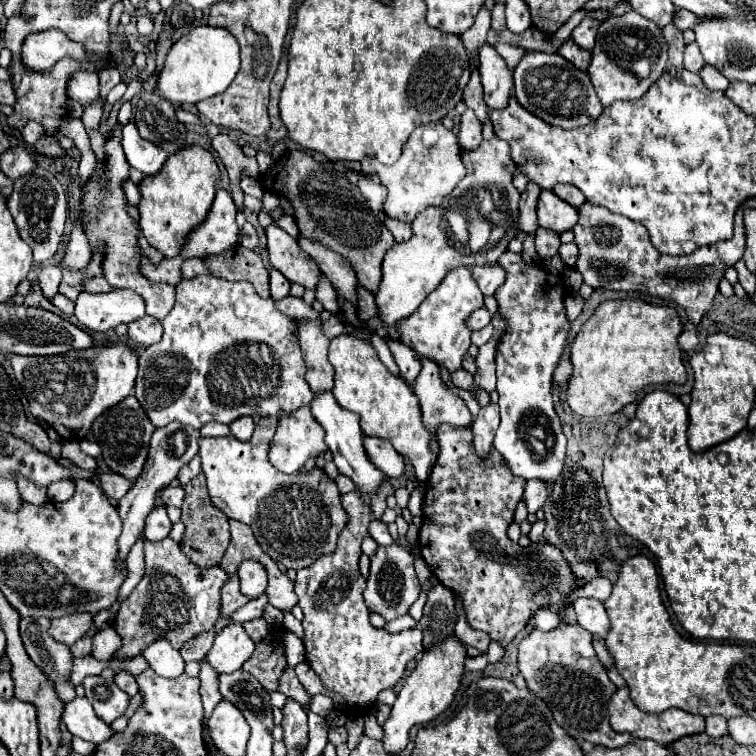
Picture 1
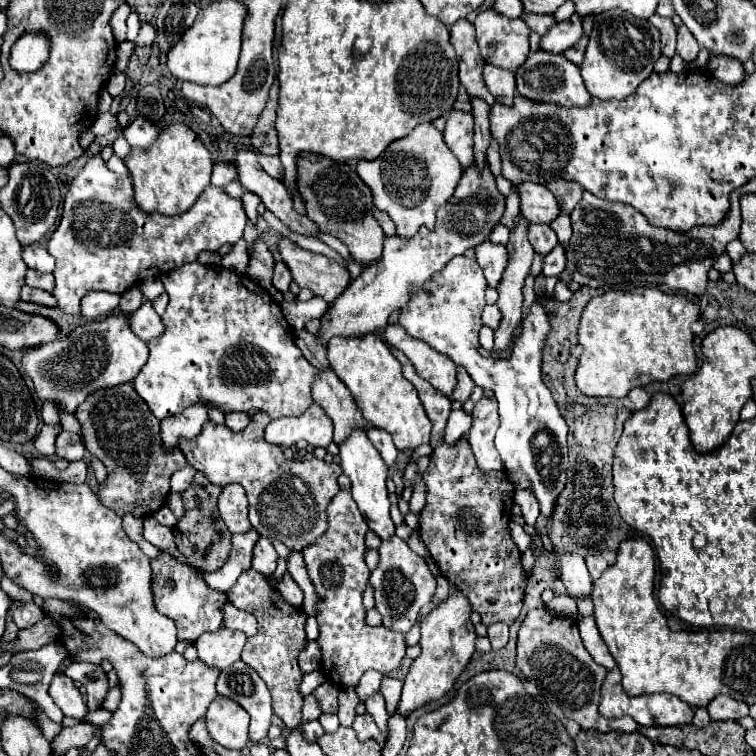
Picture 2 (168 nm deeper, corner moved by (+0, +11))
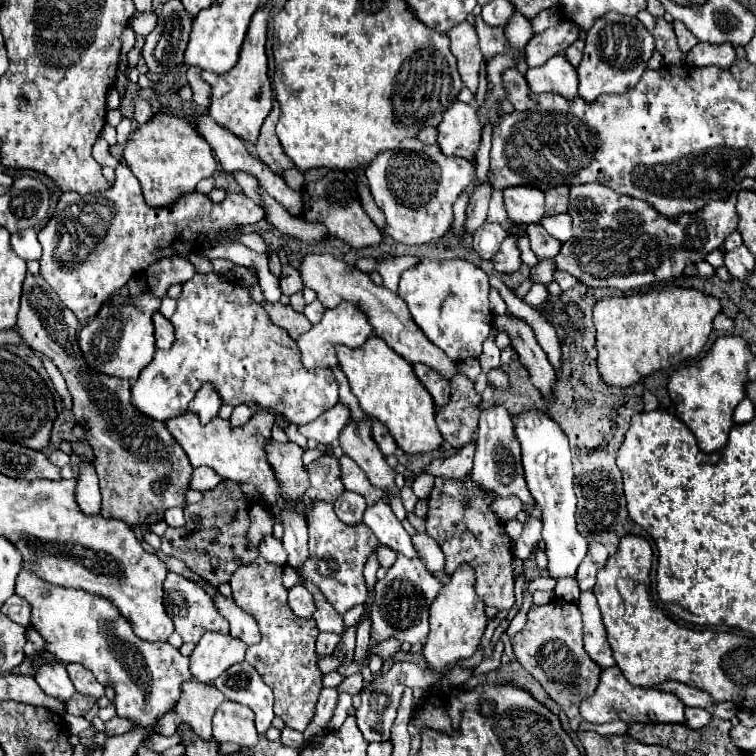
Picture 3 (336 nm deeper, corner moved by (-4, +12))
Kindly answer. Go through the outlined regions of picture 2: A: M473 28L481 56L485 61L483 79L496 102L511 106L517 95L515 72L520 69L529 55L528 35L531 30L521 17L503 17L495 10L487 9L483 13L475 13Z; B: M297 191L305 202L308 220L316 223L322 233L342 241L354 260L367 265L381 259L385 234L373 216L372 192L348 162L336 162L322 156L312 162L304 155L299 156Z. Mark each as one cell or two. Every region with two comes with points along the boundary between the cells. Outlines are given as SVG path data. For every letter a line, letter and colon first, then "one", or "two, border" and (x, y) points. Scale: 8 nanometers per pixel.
A: two, border (485, 64), (496, 64), (514, 72)
B: one

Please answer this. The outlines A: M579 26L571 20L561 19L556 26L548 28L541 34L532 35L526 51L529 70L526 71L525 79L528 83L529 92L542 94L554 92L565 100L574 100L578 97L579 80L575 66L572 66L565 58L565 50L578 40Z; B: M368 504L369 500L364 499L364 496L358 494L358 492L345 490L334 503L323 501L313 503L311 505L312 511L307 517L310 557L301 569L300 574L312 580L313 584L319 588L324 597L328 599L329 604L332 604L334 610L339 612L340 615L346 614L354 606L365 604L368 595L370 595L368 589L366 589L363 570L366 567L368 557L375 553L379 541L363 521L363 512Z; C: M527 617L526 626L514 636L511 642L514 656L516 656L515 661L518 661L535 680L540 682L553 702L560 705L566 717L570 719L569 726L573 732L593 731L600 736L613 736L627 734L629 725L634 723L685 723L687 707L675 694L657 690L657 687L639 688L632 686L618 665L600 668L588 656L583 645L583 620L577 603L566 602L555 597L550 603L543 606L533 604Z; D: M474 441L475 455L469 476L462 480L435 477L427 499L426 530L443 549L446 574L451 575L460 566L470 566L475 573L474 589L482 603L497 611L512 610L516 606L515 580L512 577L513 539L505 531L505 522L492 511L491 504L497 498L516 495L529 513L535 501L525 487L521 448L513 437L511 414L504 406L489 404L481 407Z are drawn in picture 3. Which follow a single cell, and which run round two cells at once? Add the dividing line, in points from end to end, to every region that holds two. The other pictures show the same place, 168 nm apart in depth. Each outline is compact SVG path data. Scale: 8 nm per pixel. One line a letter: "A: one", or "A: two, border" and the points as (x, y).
A: two, border (564, 55), (557, 53), (544, 63), (529, 68)
B: two, border (333, 503), (333, 510), (346, 523), (353, 524), (360, 520), (362, 521)
C: two, border (603, 668), (595, 690), (579, 704), (580, 714), (594, 723), (616, 718), (629, 724)
D: two, border (469, 475), (473, 481), (485, 490), (491, 491), (497, 497)

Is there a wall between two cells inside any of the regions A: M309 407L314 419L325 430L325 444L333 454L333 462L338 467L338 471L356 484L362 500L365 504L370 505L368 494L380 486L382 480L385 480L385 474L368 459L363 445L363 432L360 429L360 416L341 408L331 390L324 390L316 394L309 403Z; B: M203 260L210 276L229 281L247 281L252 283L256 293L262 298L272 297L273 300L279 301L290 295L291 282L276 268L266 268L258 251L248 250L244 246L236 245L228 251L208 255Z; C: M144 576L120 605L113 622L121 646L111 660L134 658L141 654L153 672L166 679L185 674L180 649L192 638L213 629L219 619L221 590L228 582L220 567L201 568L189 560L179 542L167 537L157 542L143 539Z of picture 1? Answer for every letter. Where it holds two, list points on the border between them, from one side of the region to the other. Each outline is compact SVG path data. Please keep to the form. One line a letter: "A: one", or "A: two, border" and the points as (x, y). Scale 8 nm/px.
A: one
B: two, border (269, 269), (268, 289), (271, 296)
C: two, border (179, 651), (165, 638), (160, 638), (150, 643), (143, 650), (143, 654)

